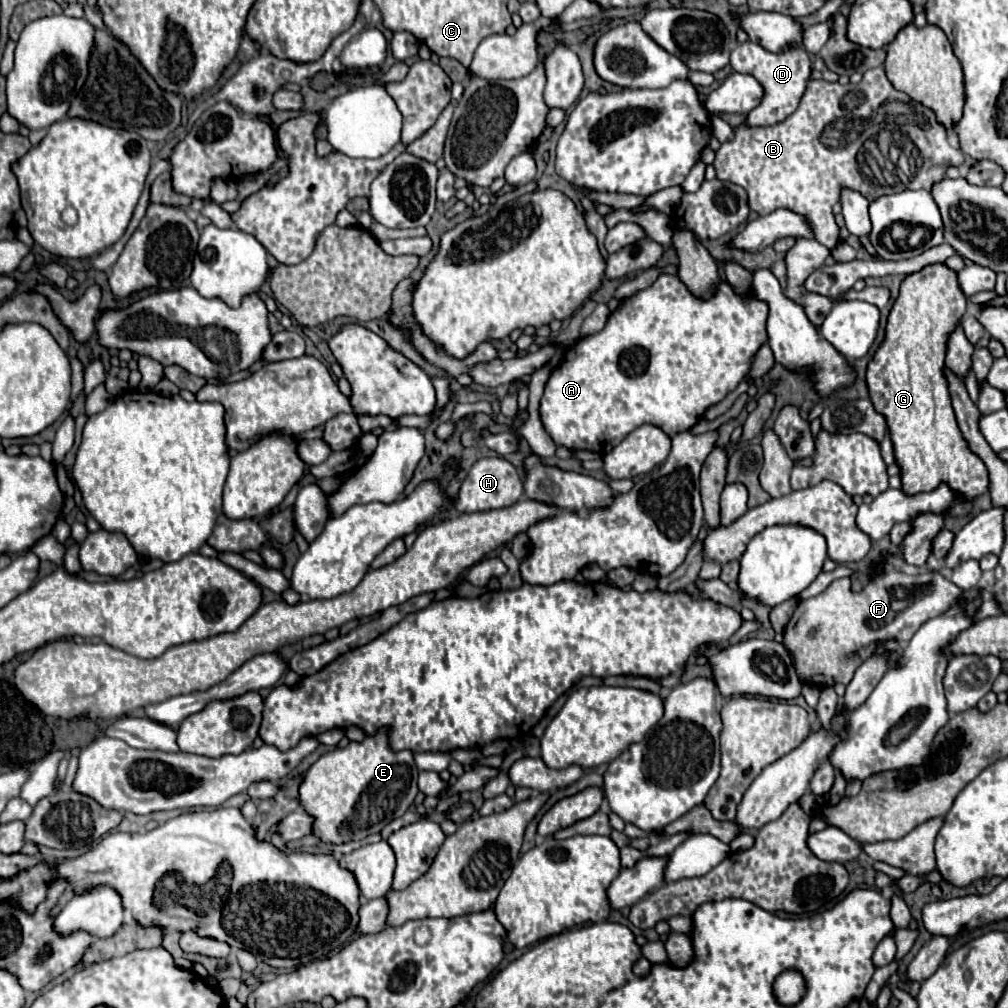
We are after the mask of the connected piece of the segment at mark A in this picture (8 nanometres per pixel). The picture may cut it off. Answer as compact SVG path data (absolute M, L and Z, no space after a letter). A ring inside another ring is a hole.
M661 274L655 284L627 300L623 300L623 306L619 310L615 310L609 320L607 320L607 326L593 334L593 336L587 336L583 338L581 342L577 342L563 358L563 362L551 372L549 380L547 380L547 386L545 386L545 394L541 398L541 408L539 408L539 414L541 414L541 422L545 426L545 430L549 432L549 436L553 438L553 442L557 446L565 446L569 450L591 450L591 452L597 452L597 454L607 454L609 450L613 450L629 432L633 432L635 428L639 428L641 424L655 424L655 426L661 426L669 436L675 436L683 430L689 430L691 426L695 426L699 422L699 418L703 416L703 412L721 402L729 392L733 392L737 388L737 384L743 380L743 376L749 372L749 366L751 366L751 360L755 356L755 352L759 350L759 346L763 342L767 342L767 332L765 332L765 320L767 320L767 306L765 302L759 302L755 300L753 296L749 296L747 300L739 298L733 288L725 282L719 282L717 286L717 292L713 294L713 298L709 300L699 300L699 298L693 298L693 294L689 294L687 286L677 278L677 276L671 276L671 274Z

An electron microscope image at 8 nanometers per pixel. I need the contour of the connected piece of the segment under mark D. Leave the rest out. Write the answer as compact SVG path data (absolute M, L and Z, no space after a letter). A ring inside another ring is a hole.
M743 42L731 52L731 68L741 74L751 74L763 86L761 104L745 118L747 126L773 126L791 116L811 80L811 58L803 48L791 48L783 54L773 54L755 42Z

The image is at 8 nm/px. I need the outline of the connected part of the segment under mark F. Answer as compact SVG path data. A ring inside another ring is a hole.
M889 570L871 580L861 592L851 592L849 578L839 578L829 584L819 596L801 600L785 628L785 644L795 654L797 674L801 682L815 686L833 686L837 682L847 684L853 678L857 666L869 658L877 640L897 638L903 646L909 638L931 618L937 618L953 606L965 606L981 596L981 606L975 614L977 620L1001 614L1001 602L987 588L973 586L963 590L947 580L937 570L927 570L917 576L909 576L901 570Z

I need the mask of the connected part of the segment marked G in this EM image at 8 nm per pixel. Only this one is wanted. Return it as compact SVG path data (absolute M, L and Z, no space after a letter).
M929 264L919 272L905 276L901 282L899 296L889 312L885 336L867 366L869 398L875 410L885 418L887 432L893 442L895 462L901 470L901 490L907 496L921 492L933 492L941 484L947 484L959 498L975 500L989 488L989 472L983 460L971 452L963 438L949 396L949 380L945 376L945 354L947 342L955 328L961 324L967 310L967 298L959 286L957 272L945 264Z

